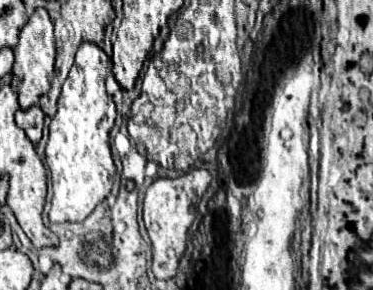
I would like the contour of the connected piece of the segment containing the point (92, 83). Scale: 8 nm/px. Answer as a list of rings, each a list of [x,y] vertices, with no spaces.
[[[83,42],[77,50],[75,64],[63,82],[59,110],[49,124],[45,162],[51,170],[53,200],[51,222],[83,222],[97,204],[101,204],[117,176],[109,150],[109,132],[115,124],[116,105],[105,90],[109,68],[107,54],[93,42]]]

